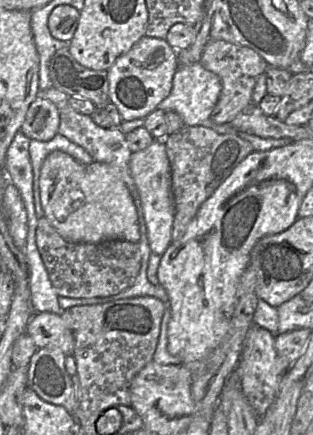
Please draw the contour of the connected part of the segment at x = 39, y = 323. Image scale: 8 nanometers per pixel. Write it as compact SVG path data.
M35 313L27 325L26 333L32 338L37 349L56 347L66 356L73 353L74 337L61 315Z

